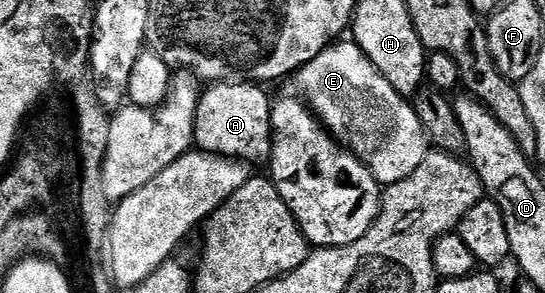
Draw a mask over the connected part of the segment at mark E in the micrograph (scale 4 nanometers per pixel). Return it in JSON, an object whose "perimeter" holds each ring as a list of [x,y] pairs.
{"perimeter":[[[335,41],[320,56],[300,67],[297,78],[297,93],[314,111],[315,118],[369,168],[383,187],[412,176],[420,168],[428,143],[413,105],[380,76],[357,42]]]}

